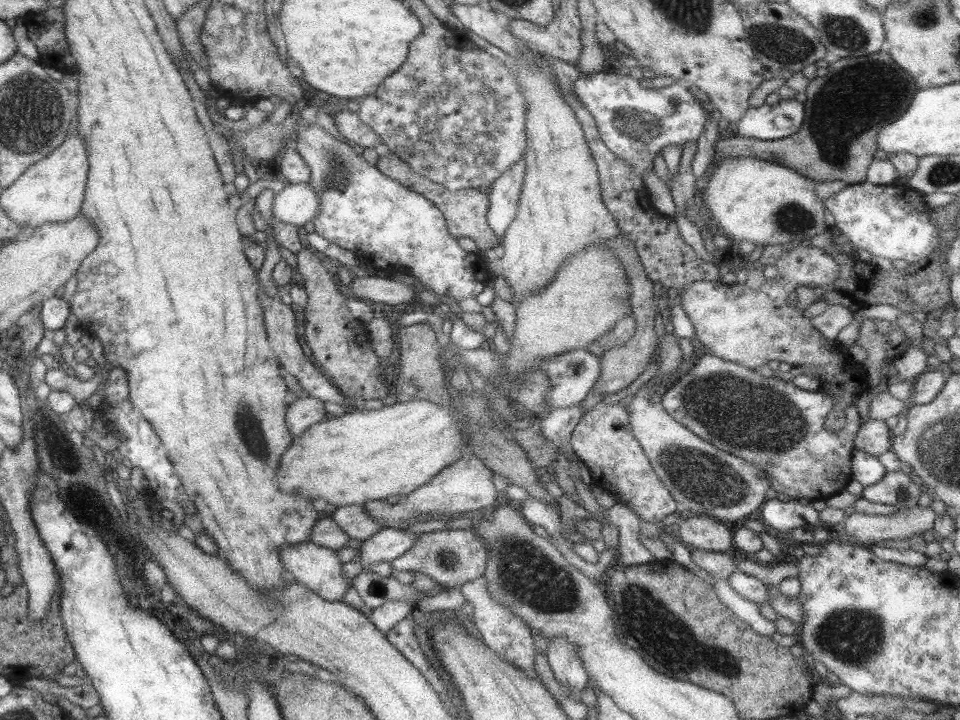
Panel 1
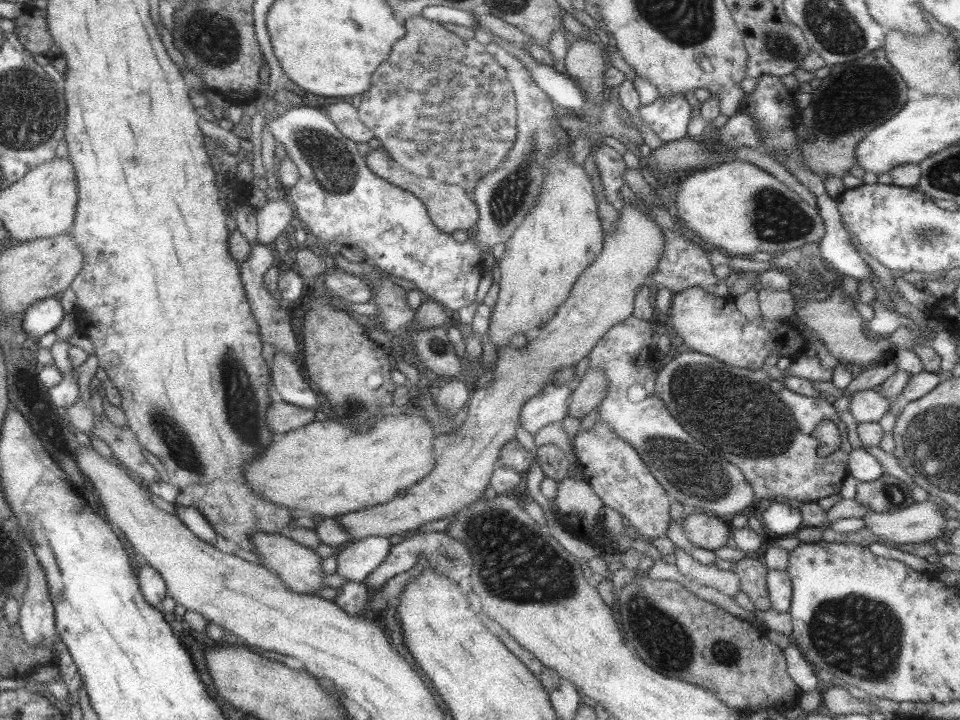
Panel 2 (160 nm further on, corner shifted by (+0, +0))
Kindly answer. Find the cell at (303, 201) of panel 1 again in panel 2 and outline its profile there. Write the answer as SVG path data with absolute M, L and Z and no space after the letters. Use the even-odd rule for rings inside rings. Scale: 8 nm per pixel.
M287 198L280 201L267 200L256 213L256 237L262 245L272 246L274 240L289 230L292 211Z

